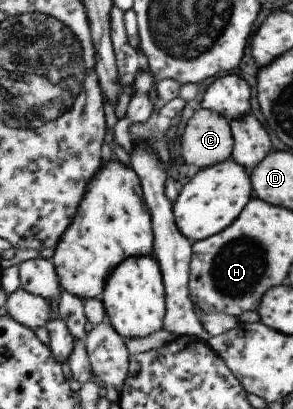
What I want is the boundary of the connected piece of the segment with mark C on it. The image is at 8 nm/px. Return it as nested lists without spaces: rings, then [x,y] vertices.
[[[200,108],[186,125],[181,156],[186,164],[205,169],[232,156],[235,134],[231,121],[220,113]]]

